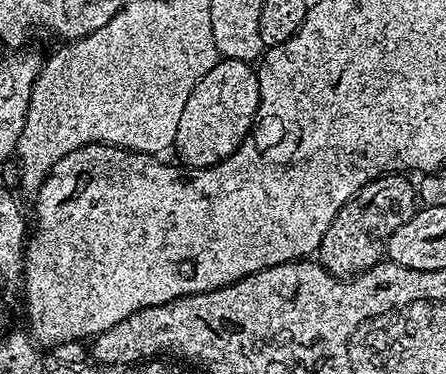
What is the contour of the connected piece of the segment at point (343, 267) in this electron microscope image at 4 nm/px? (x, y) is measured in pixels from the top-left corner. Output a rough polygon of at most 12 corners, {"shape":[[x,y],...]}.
{"shape":[[404,174],[369,180],[338,210],[318,249],[330,275],[385,259],[418,211]]}

